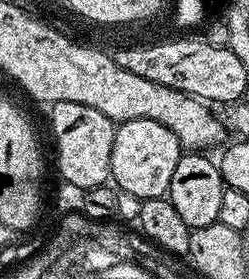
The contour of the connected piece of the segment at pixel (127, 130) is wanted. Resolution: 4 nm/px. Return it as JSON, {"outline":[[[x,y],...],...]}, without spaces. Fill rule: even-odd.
{"outline":[[[137,119],[119,123],[114,128],[112,141],[112,161],[110,179],[119,192],[131,194],[140,200],[161,199],[169,192],[172,185],[172,173],[184,154],[182,143],[160,121]]]}

